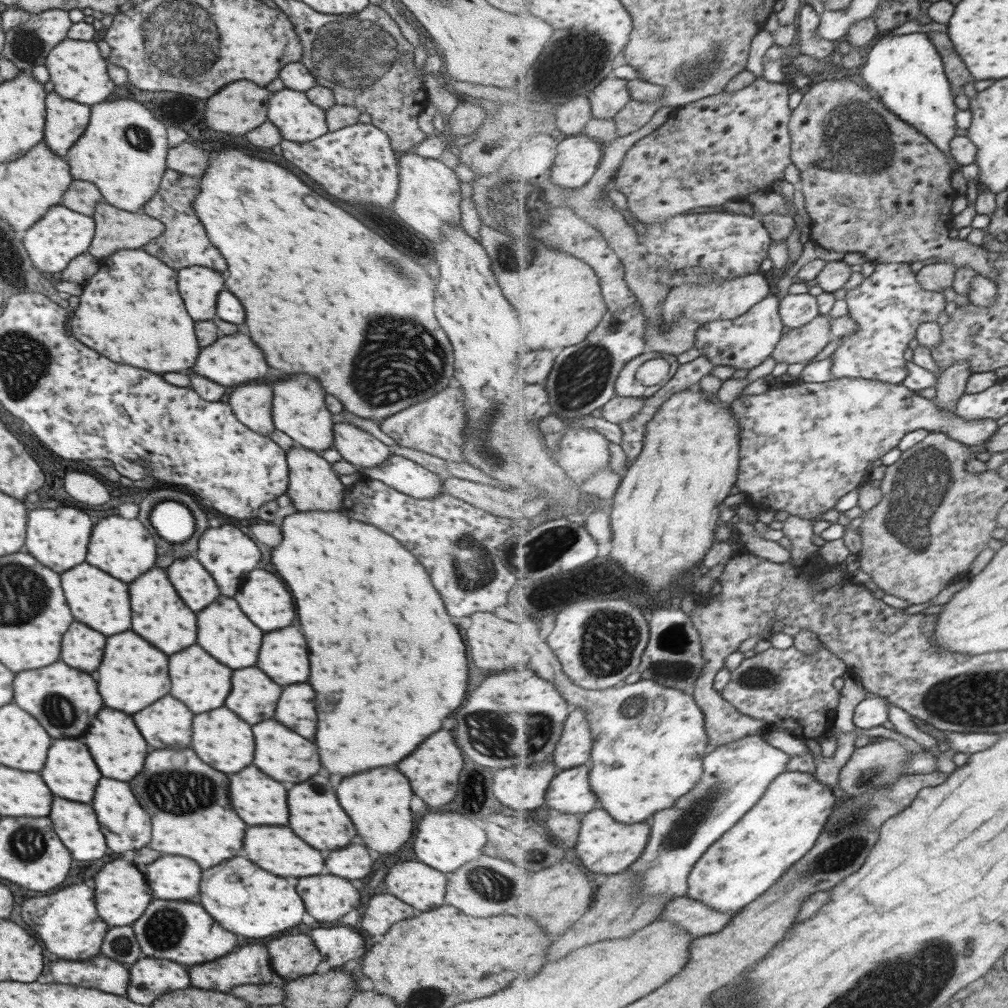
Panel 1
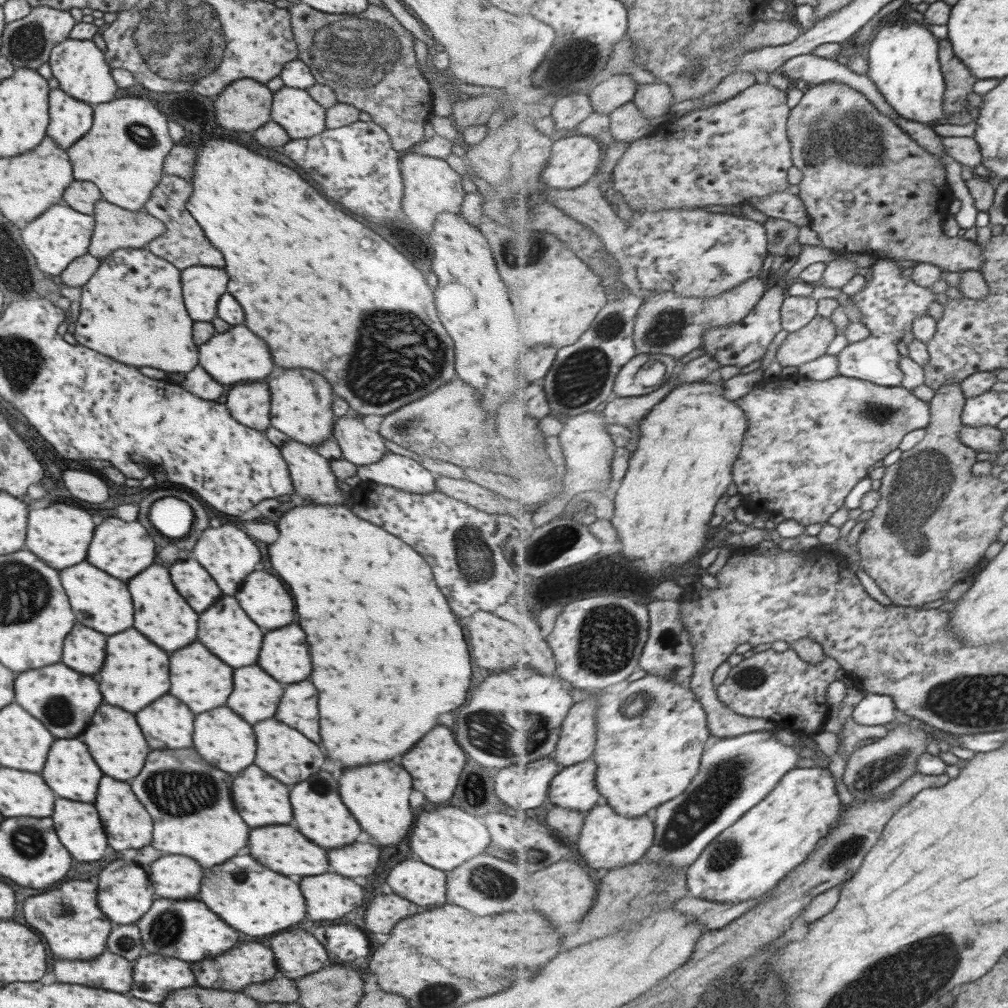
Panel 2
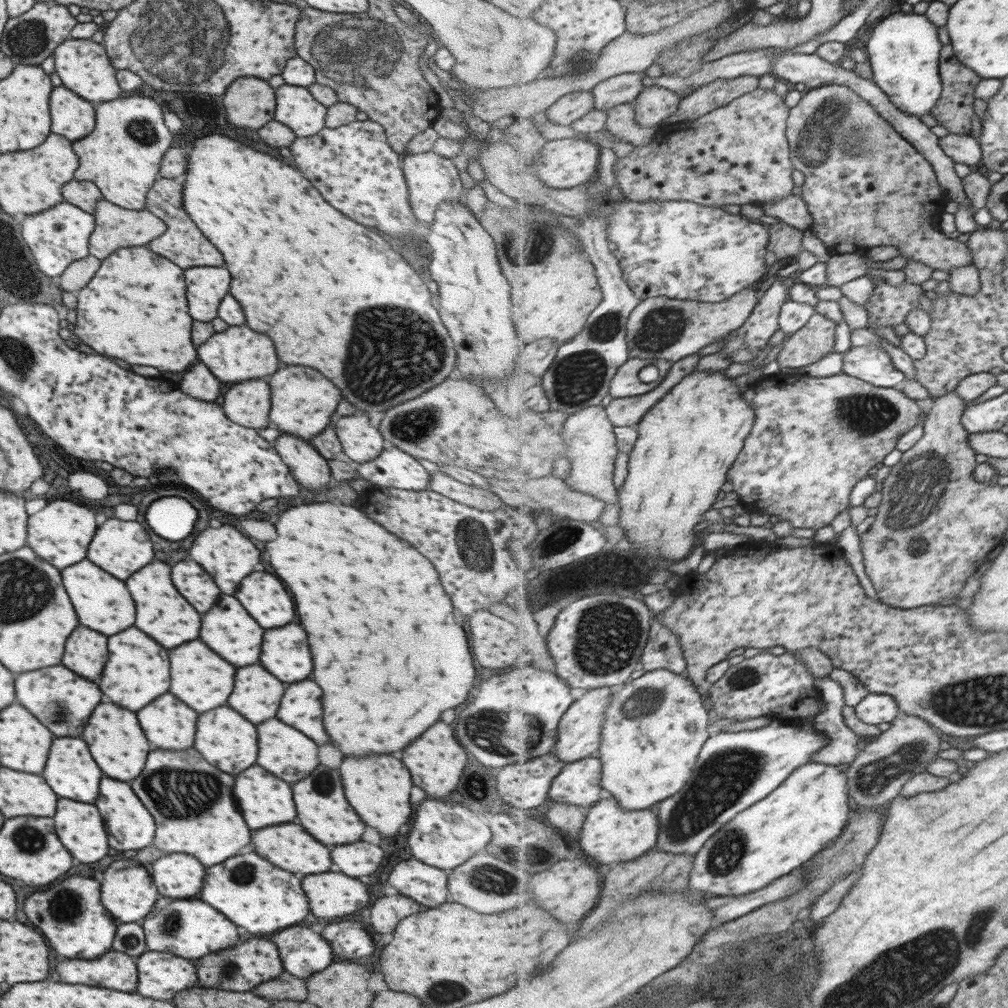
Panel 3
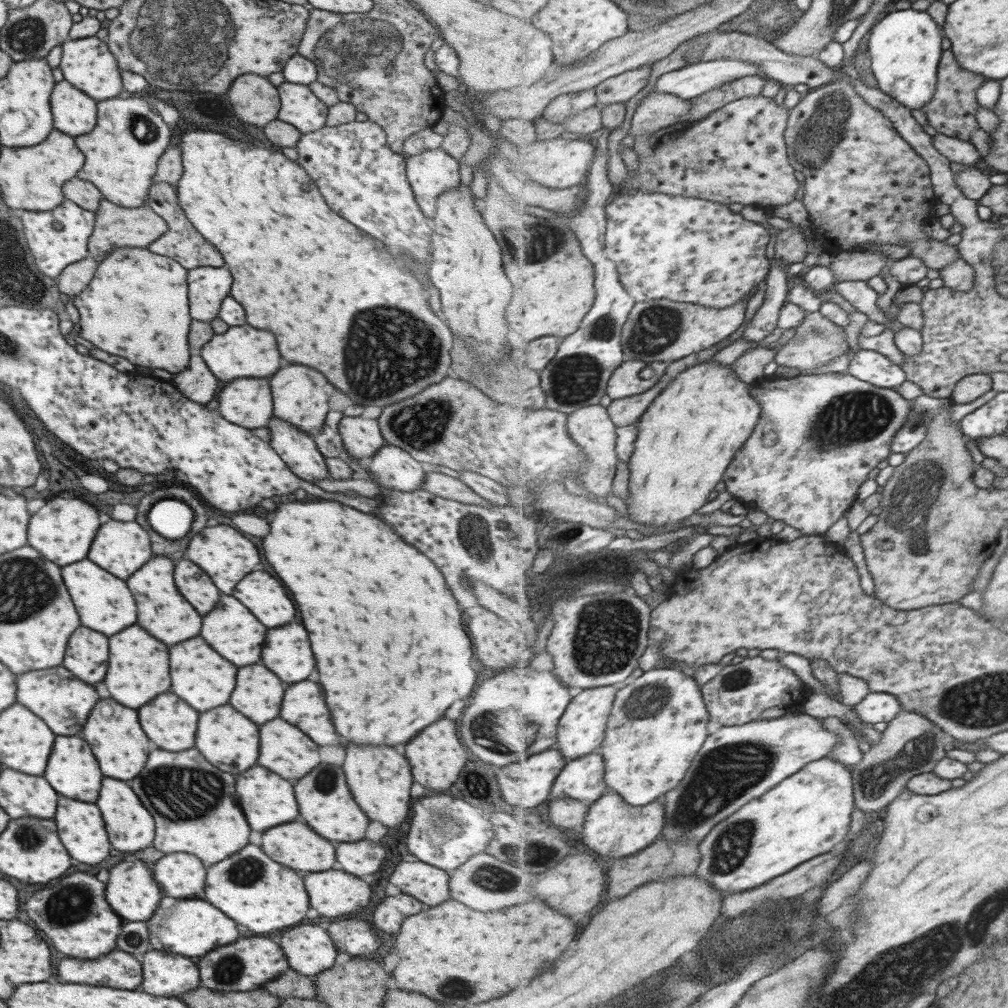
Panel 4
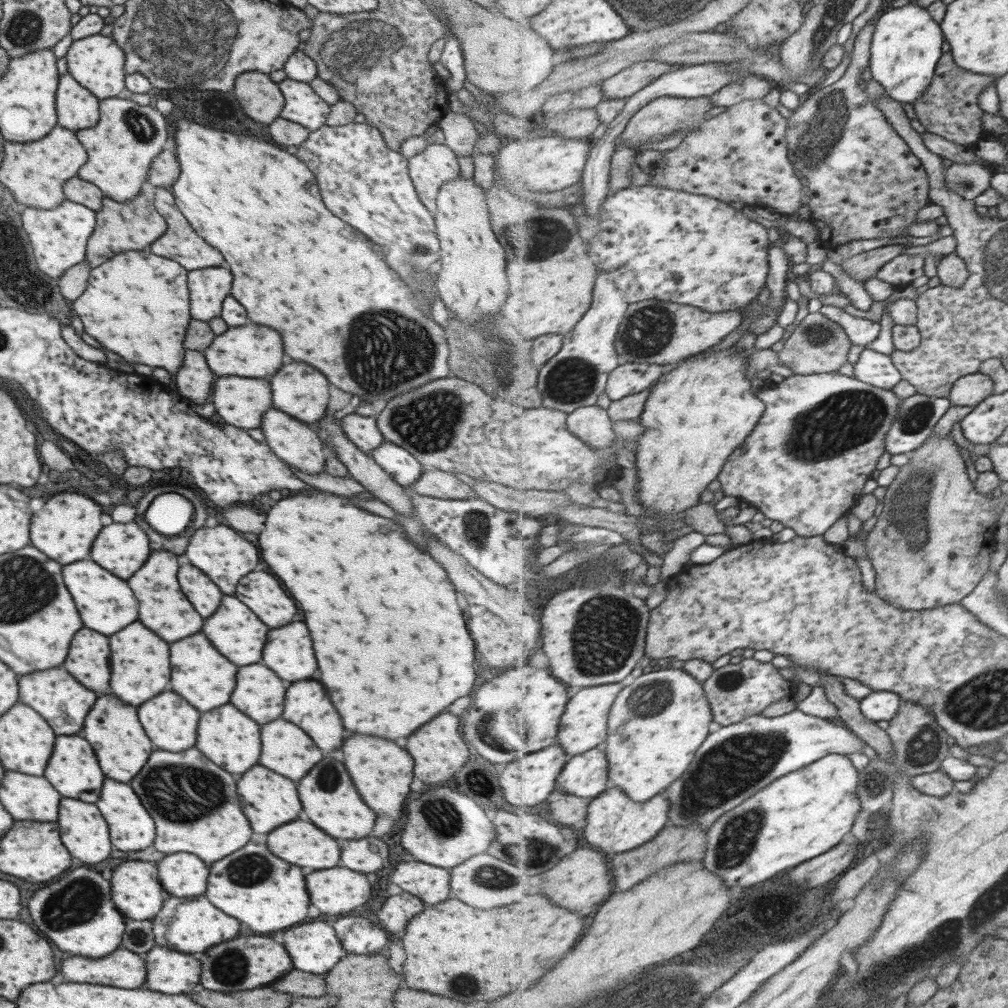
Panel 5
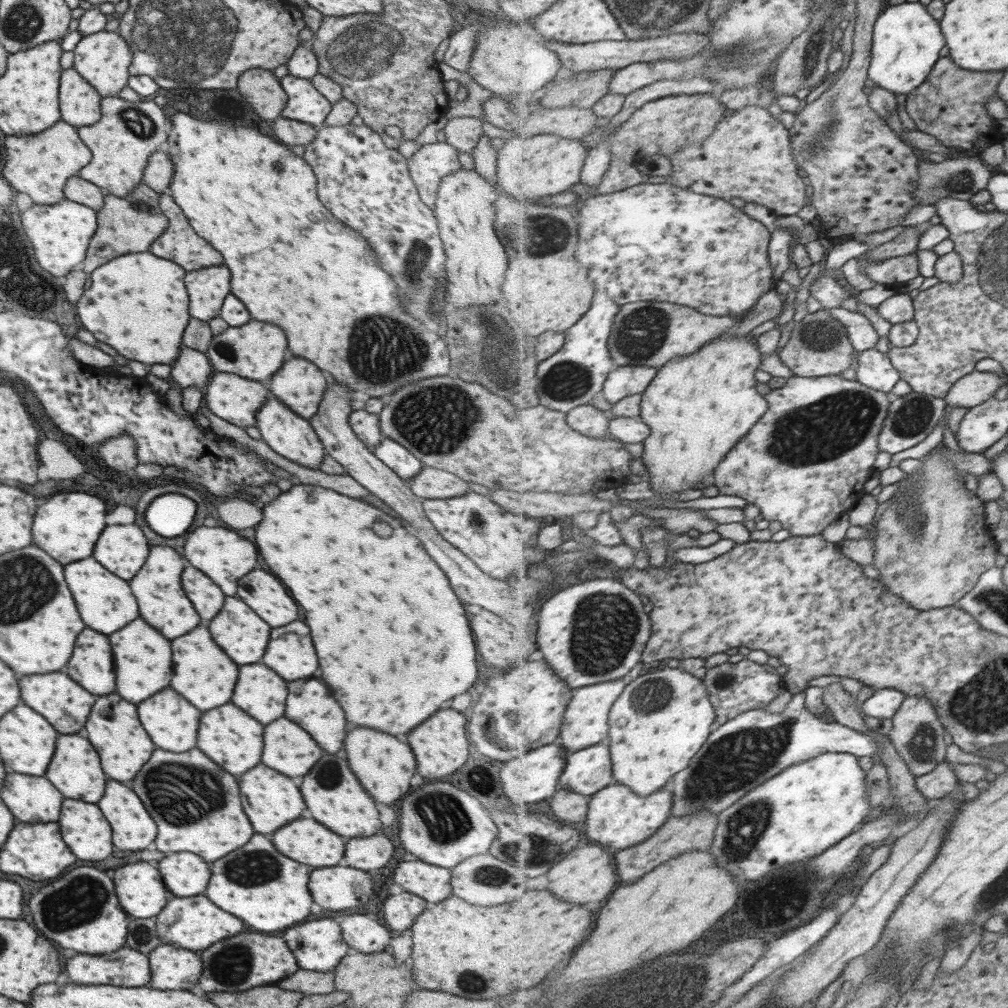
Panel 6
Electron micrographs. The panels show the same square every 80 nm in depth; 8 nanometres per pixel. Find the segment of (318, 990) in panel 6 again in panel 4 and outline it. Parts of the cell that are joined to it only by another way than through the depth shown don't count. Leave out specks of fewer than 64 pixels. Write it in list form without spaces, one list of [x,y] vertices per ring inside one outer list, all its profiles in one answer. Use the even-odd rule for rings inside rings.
[[[287,970],[277,980],[267,982],[265,990],[269,994],[275,994],[280,1000],[287,997],[301,998],[303,1000],[314,999],[316,994],[313,977],[297,974],[293,970]]]

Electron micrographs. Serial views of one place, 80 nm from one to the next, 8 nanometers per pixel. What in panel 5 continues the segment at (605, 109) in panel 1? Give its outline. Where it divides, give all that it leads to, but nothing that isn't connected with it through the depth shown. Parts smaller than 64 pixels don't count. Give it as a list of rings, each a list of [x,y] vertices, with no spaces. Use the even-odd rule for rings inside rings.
[[[656,59],[643,60],[603,81],[602,92],[607,99],[626,100],[654,80],[673,71],[670,63],[659,63]]]

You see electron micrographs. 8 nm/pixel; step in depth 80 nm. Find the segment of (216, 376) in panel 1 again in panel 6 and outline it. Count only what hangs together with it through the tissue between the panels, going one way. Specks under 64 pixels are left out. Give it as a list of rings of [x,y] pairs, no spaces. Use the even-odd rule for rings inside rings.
[[[251,320],[245,326],[228,326],[221,334],[213,336],[207,348],[207,358],[211,362],[211,368],[217,372],[229,372],[241,378],[260,381],[269,378],[281,366],[285,348],[285,334],[279,326]]]

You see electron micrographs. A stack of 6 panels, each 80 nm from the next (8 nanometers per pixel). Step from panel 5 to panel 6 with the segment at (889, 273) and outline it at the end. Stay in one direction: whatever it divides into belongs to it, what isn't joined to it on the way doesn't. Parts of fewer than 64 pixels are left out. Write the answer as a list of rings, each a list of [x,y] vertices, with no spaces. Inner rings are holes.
[[[870,251],[859,258],[860,273],[875,283],[891,285],[909,282],[919,276],[919,260],[915,253],[882,261],[870,261]]]

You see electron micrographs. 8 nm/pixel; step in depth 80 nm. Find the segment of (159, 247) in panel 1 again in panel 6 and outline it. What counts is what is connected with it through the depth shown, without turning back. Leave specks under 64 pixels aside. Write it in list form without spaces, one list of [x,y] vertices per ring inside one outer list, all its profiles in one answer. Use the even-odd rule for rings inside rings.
[[[165,193],[158,195],[158,207],[161,209],[163,216],[167,218],[168,225],[165,230],[149,245],[148,251],[159,258],[169,258],[187,272],[192,270],[199,270],[207,266],[217,266],[223,262],[221,254],[217,254],[217,250],[213,250],[203,238],[199,238],[197,233],[191,228],[187,218],[181,212],[181,209],[173,202],[171,195]]]

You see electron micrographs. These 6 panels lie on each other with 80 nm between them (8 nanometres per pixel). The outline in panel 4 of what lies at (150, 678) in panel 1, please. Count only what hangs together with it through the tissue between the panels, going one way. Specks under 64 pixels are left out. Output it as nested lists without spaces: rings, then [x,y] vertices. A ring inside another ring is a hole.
[[[137,624],[113,634],[109,638],[109,668],[103,680],[109,696],[121,706],[139,708],[157,694],[169,688],[167,674],[167,648],[153,636],[145,634]]]

